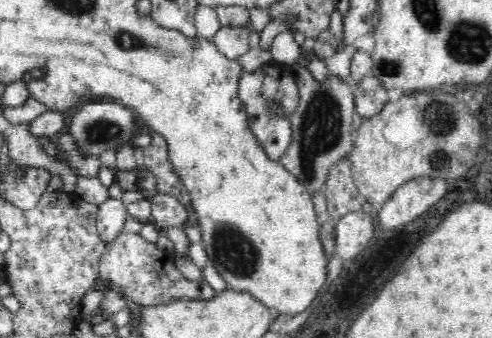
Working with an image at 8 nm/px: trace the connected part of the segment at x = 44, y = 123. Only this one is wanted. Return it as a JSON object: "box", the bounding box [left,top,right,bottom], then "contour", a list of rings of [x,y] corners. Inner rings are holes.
{"box":[28,110,66,162],"contour":[[[46,110],[28,125],[29,134],[40,140],[40,143],[48,150],[48,154],[56,156],[62,162],[64,159],[52,141],[58,133],[63,131],[64,118],[66,118],[65,113]]]}

